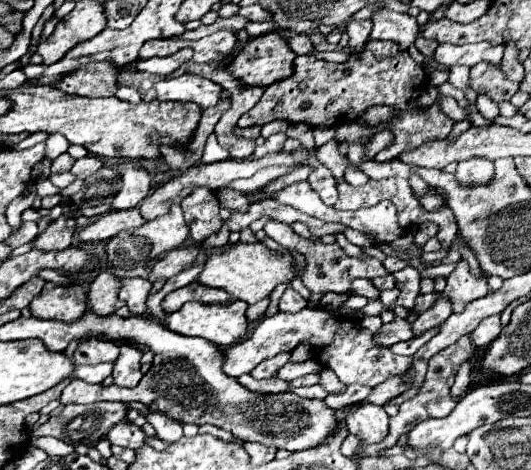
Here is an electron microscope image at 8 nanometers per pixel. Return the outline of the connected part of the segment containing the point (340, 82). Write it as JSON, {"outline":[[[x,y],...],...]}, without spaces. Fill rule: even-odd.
{"outline":[[[370,40],[366,50],[356,58],[348,60],[346,64],[334,64],[326,60],[318,60],[314,56],[298,56],[294,60],[294,74],[286,80],[278,80],[270,84],[260,98],[260,102],[246,112],[240,120],[240,128],[248,126],[264,126],[272,120],[286,120],[286,122],[304,122],[308,126],[338,126],[344,122],[354,122],[364,114],[368,106],[384,104],[400,110],[400,118],[390,122],[390,130],[394,132],[394,144],[374,160],[390,162],[396,160],[402,152],[414,150],[426,142],[446,138],[454,126],[454,122],[444,116],[436,106],[428,108],[426,112],[418,110],[418,96],[424,90],[424,70],[418,64],[394,46],[394,42]]]}

